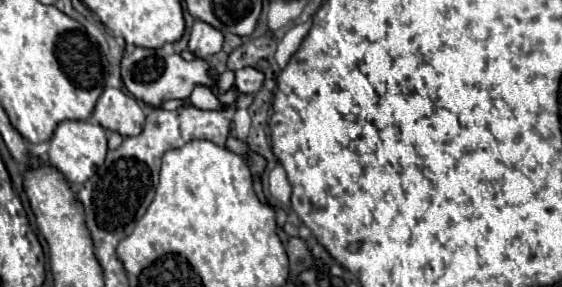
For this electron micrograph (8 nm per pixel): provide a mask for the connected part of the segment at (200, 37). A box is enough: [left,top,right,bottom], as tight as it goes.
[188,21,222,59]

